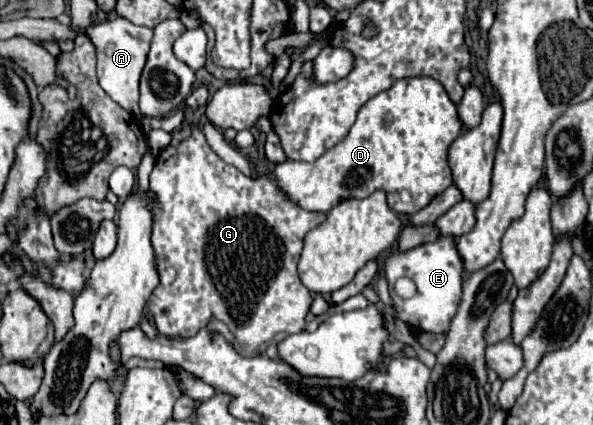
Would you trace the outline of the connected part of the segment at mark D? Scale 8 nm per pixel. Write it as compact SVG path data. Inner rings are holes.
M404 78L370 98L346 138L316 162L276 164L276 184L294 204L310 212L328 212L342 200L368 198L372 192L384 190L394 212L414 214L452 184L446 154L460 132L456 106L438 80ZM384 116L392 116L392 120L384 124Z

